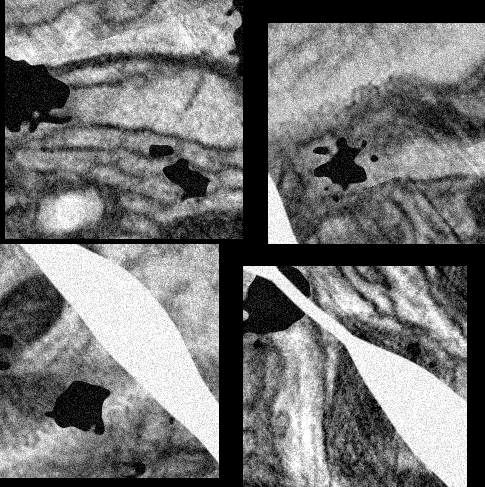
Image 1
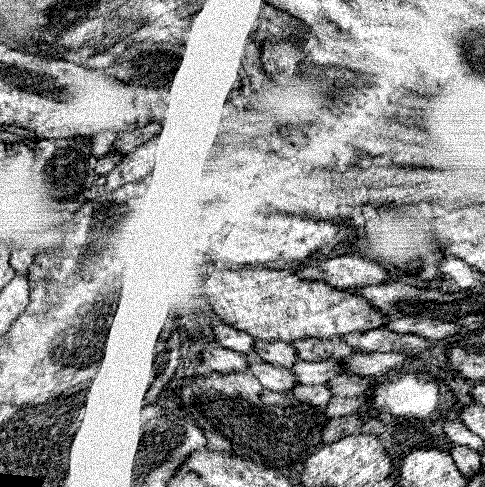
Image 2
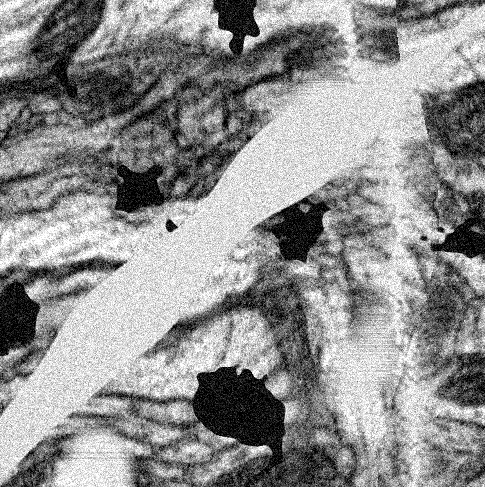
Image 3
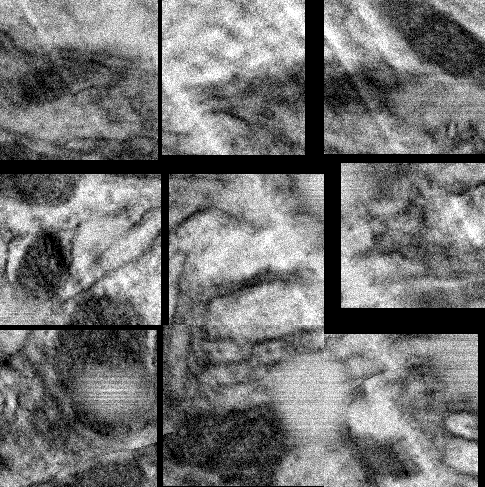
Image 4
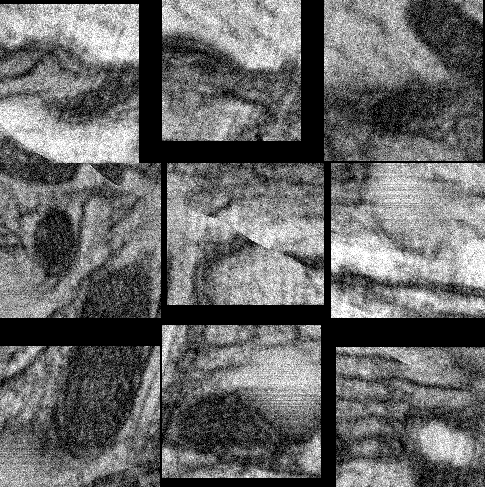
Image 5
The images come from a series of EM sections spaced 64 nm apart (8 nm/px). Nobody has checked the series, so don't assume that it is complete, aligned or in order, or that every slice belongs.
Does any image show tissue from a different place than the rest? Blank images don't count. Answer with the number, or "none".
none

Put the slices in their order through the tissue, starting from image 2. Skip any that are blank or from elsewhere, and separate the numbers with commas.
2, 4, 5, 1, 3

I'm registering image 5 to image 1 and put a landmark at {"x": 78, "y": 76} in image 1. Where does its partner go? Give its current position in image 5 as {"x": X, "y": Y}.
{"x": 481, "y": 305}

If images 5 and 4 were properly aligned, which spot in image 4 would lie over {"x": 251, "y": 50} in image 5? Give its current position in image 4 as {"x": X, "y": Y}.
{"x": 195, "y": 67}

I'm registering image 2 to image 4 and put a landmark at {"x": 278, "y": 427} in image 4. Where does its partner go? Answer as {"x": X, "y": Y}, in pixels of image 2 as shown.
{"x": 315, "y": 423}

